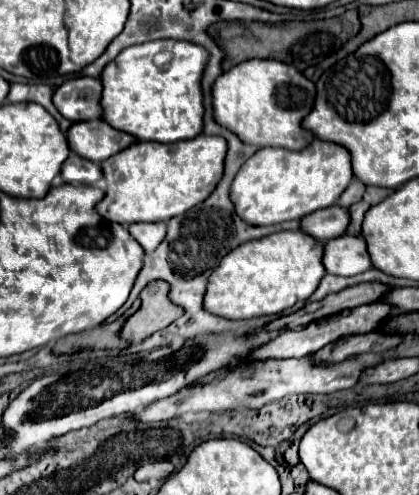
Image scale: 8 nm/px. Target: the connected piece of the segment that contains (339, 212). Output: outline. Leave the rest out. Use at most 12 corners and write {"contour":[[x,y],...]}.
{"contour":[[343,207],[319,209],[301,219],[301,231],[319,241],[345,233]]}

